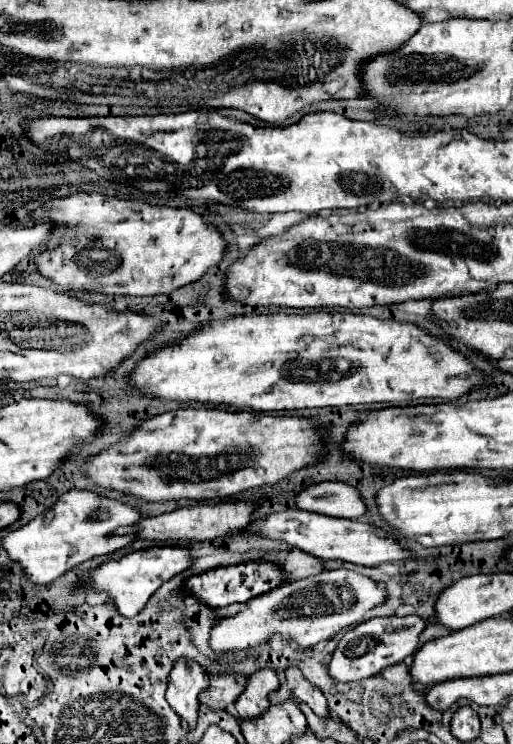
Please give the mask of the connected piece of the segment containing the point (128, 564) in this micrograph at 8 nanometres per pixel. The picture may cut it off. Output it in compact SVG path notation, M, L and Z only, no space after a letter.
M156 545L148 547L142 551L132 551L128 555L122 555L118 559L110 559L94 569L90 569L80 583L74 587L72 595L82 595L82 593L106 593L110 601L114 603L116 611L122 617L134 617L150 599L150 595L170 577L176 573L188 569L192 565L190 551L180 549L180 547L170 547L170 545Z

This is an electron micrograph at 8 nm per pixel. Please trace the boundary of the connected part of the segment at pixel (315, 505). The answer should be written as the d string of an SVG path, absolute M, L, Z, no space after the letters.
M314 483L304 487L294 497L296 507L304 511L314 511L328 517L358 519L366 507L360 493L346 483Z

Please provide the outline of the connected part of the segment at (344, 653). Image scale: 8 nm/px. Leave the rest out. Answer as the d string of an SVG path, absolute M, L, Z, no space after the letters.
M408 615L408 617L374 617L368 619L354 629L350 629L338 647L332 653L332 659L328 663L328 673L332 681L338 683L348 683L348 681L360 681L364 677L374 677L382 669L404 661L404 657L412 655L416 651L418 643L418 633L424 629L424 619L418 615Z

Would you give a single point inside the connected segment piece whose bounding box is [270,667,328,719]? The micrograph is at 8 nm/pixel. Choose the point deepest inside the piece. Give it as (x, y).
(296, 688)

